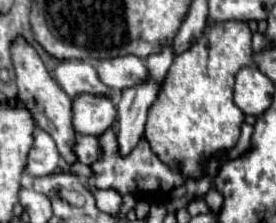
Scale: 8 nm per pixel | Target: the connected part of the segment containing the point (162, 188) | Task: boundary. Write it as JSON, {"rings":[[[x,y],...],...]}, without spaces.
{"rings":[[[111,126],[109,130],[105,130],[105,134],[99,136],[101,142],[101,158],[97,158],[97,162],[91,164],[93,176],[89,178],[89,184],[95,188],[103,188],[103,190],[117,190],[119,194],[133,194],[133,196],[153,196],[163,192],[163,196],[167,196],[173,188],[183,186],[187,182],[187,176],[181,170],[181,164],[175,166],[167,166],[165,162],[161,162],[161,158],[151,150],[147,140],[141,140],[131,154],[123,156],[119,152],[117,146],[117,128]]]}

